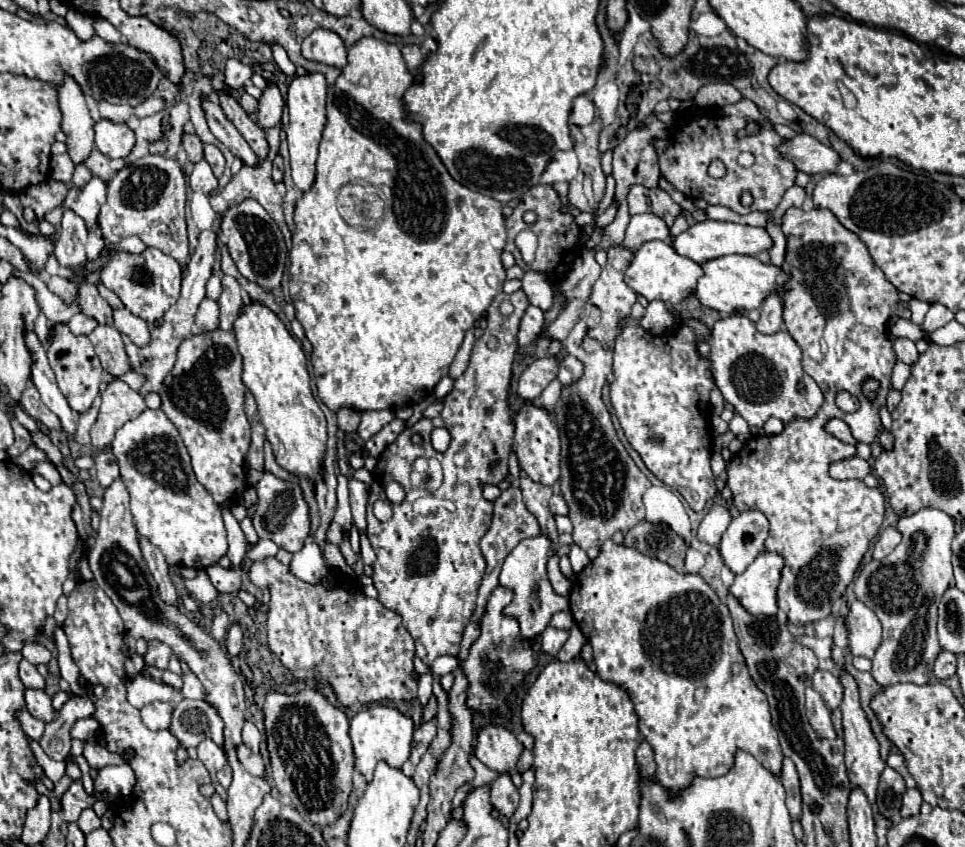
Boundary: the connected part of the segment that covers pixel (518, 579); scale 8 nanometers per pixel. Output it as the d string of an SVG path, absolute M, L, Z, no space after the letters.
M544 535L524 539L504 559L504 565L500 571L500 585L514 591L514 599L504 609L504 613L514 615L520 621L520 635L526 639L538 637L548 627L548 621L554 613L566 611L570 607L570 601L558 593L554 593L554 589L548 583L548 577L546 577L548 557L550 557L550 539L546 539Z

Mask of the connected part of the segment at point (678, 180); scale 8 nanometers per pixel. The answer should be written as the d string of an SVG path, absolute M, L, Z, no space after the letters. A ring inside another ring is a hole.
M742 97L738 103L732 105L708 107L708 109L696 107L684 111L682 115L676 115L670 133L664 139L662 137L654 139L652 145L658 153L658 165L662 177L680 193L684 193L686 197L702 197L710 205L724 205L740 215L746 215L752 211L772 213L780 203L782 195L786 193L786 189L792 187L796 181L796 173L798 173L796 165L786 157L782 157L782 153L778 153L778 145L782 141L784 139L776 133L770 119L766 119L760 113L756 103ZM750 123L758 123L758 133L746 135L742 141L736 141L736 131L744 129ZM742 151L754 153L756 161L752 167L738 165L736 159ZM672 159L676 159L676 163L672 163ZM714 159L720 159L726 165L728 169L726 177L714 179L708 175L708 165ZM742 191L750 191L754 195L754 203L750 207L738 205L738 195Z

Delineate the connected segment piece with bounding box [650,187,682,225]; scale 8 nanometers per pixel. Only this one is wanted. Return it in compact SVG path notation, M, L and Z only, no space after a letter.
M660 187L650 189L650 203L652 203L652 211L662 217L668 225L674 223L674 219L682 213L682 207L678 203L674 203L670 199L670 195L666 191L662 191Z

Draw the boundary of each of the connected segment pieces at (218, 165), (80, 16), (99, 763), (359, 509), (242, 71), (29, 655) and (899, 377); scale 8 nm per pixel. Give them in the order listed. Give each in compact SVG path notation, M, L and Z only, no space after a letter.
M204 145L204 159L210 163L216 177L220 177L224 173L224 155L220 153L220 149L216 145Z
M70 9L66 15L66 25L80 37L80 39L88 39L94 35L92 29L92 17L80 9Z
M86 743L84 745L84 759L94 769L100 769L100 767L106 767L106 765L122 765L122 763L126 763L126 757L114 755L110 751L106 751L104 747L100 747L98 743Z
M350 479L348 481L348 491L350 491L350 505L352 505L352 517L354 525L360 533L366 531L366 503L368 503L368 485L362 481Z
M228 59L224 75L226 75L226 85L230 89L238 89L242 87L254 73L254 65L252 63L242 63L240 59Z
M30 643L30 645L26 645L26 659L34 665L36 663L48 663L52 659L52 653L40 643Z
M898 361L894 365L894 371L892 371L892 385L894 385L894 389L900 391L906 385L908 379L910 379L910 367L904 365L902 361Z

